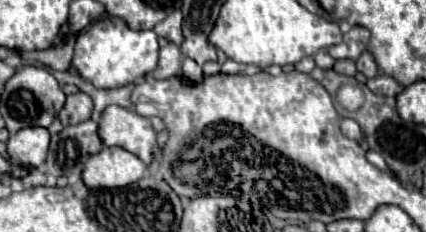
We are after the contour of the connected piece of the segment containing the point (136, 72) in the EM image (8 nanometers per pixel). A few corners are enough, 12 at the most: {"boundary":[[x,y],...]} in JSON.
{"boundary":[[102,16],[76,38],[76,70],[96,88],[158,66],[154,30]]}

